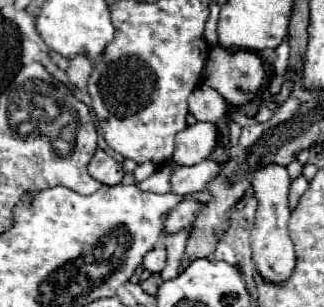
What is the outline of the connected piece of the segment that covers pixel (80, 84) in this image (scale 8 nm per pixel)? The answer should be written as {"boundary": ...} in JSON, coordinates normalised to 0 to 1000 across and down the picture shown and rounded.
{"boundary":[[[241,176],[216,195],[210,208],[210,254],[216,267],[235,280],[235,287],[265,287],[265,267],[272,267],[272,248],[284,235],[284,202],[259,182],[259,176]]]}

